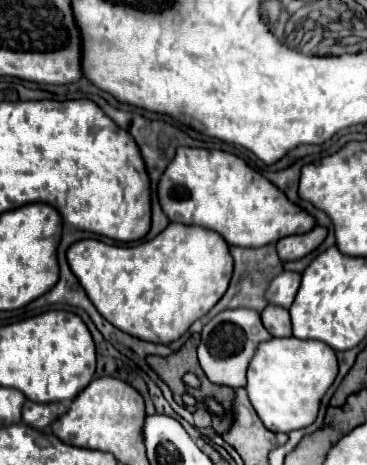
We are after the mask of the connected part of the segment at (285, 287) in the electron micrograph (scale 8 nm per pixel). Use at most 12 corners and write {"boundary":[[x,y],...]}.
{"boundary":[[282,271],[268,285],[270,305],[288,309],[300,273]]}

